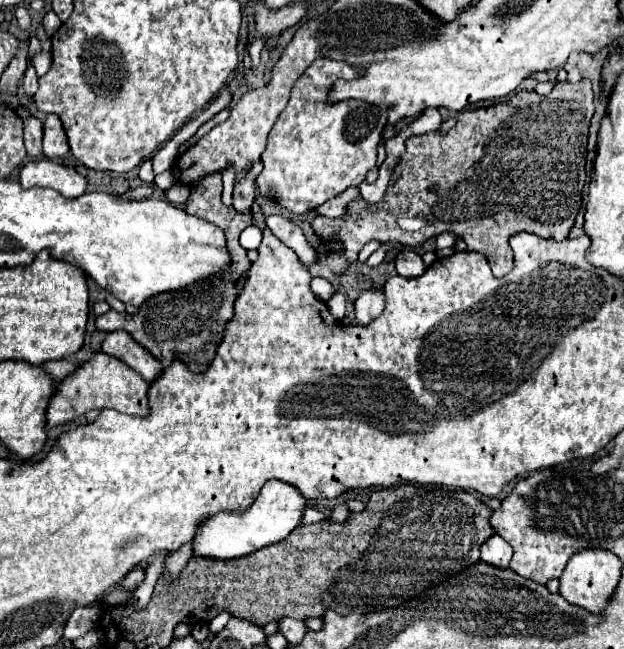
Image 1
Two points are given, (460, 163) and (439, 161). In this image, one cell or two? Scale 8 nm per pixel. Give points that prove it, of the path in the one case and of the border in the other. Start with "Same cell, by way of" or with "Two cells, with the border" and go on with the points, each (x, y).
Same cell, by way of (449, 158)

